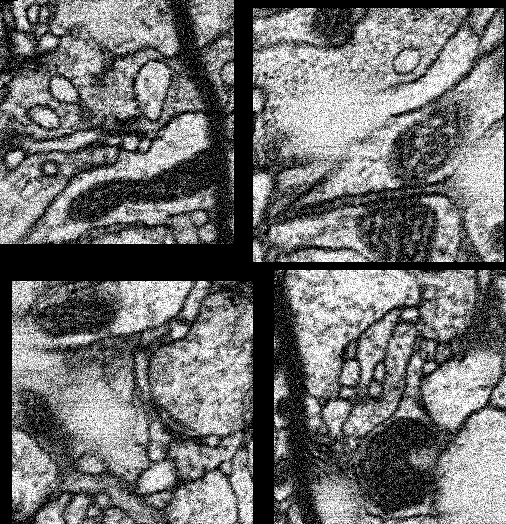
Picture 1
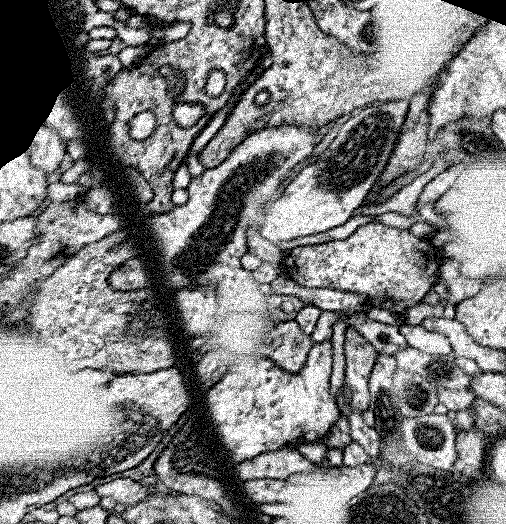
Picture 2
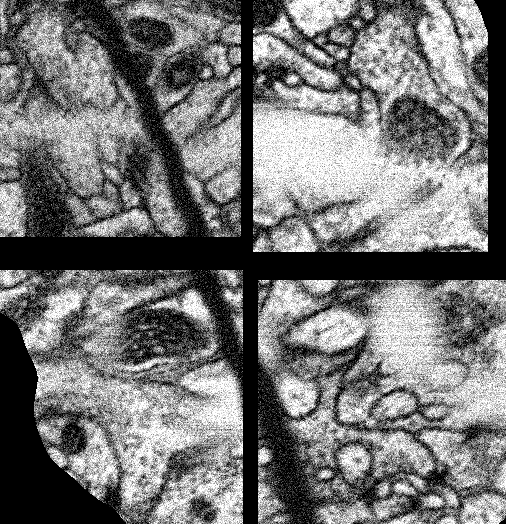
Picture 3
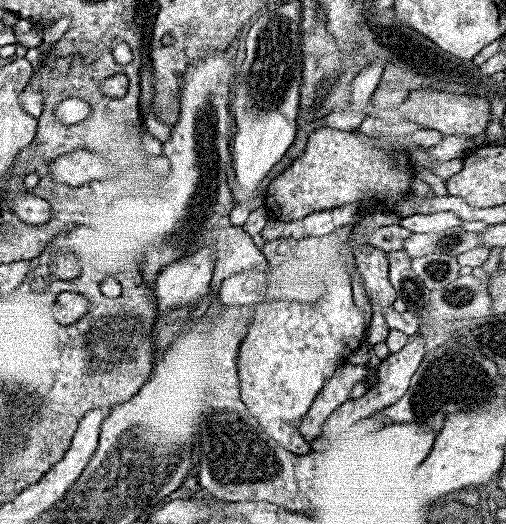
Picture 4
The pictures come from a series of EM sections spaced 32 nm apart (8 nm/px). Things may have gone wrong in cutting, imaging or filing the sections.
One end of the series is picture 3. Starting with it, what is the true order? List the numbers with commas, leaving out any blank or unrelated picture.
3, 4, 2, 1

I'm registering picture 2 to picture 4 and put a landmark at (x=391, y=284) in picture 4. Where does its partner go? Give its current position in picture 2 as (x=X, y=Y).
(x=369, y=389)

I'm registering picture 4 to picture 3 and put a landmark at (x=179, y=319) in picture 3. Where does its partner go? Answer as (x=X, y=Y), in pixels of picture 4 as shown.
(x=274, y=105)

